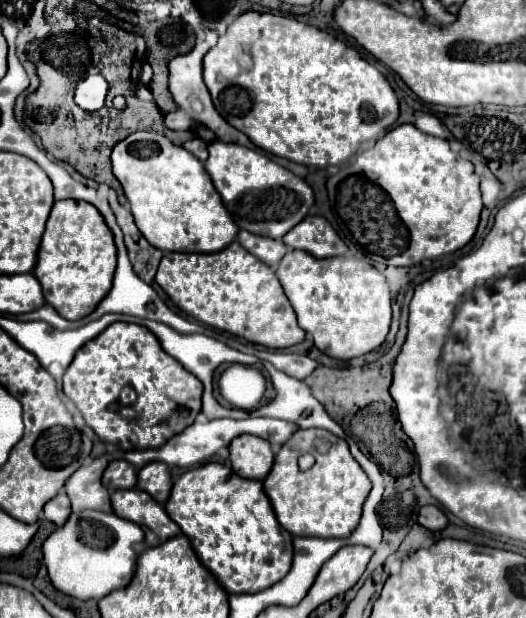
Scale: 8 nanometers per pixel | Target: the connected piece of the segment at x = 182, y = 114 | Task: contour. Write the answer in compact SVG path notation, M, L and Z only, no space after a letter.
M198 42L190 52L186 54L180 54L176 58L170 60L168 68L170 68L170 92L172 92L172 98L176 102L176 112L170 112L164 116L164 122L168 128L172 130L190 130L198 124L204 124L206 128L210 128L218 140L222 142L234 142L234 144L242 144L246 148L256 148L248 136L244 136L242 132L238 132L236 128L232 128L214 108L212 100L210 100L210 94L208 94L208 88L204 86L204 80L202 80L202 58L204 54L210 50L210 46L206 42Z

